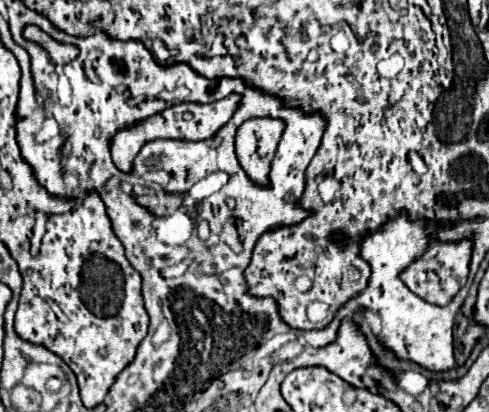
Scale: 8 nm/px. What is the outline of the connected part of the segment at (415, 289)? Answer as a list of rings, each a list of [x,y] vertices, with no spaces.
[[[431,242],[427,252],[415,260],[405,272],[401,272],[401,280],[409,282],[409,290],[423,300],[435,304],[435,306],[447,306],[451,298],[465,286],[467,274],[469,274],[469,260],[471,260],[471,242],[455,242],[455,244],[443,244],[443,242]]]

